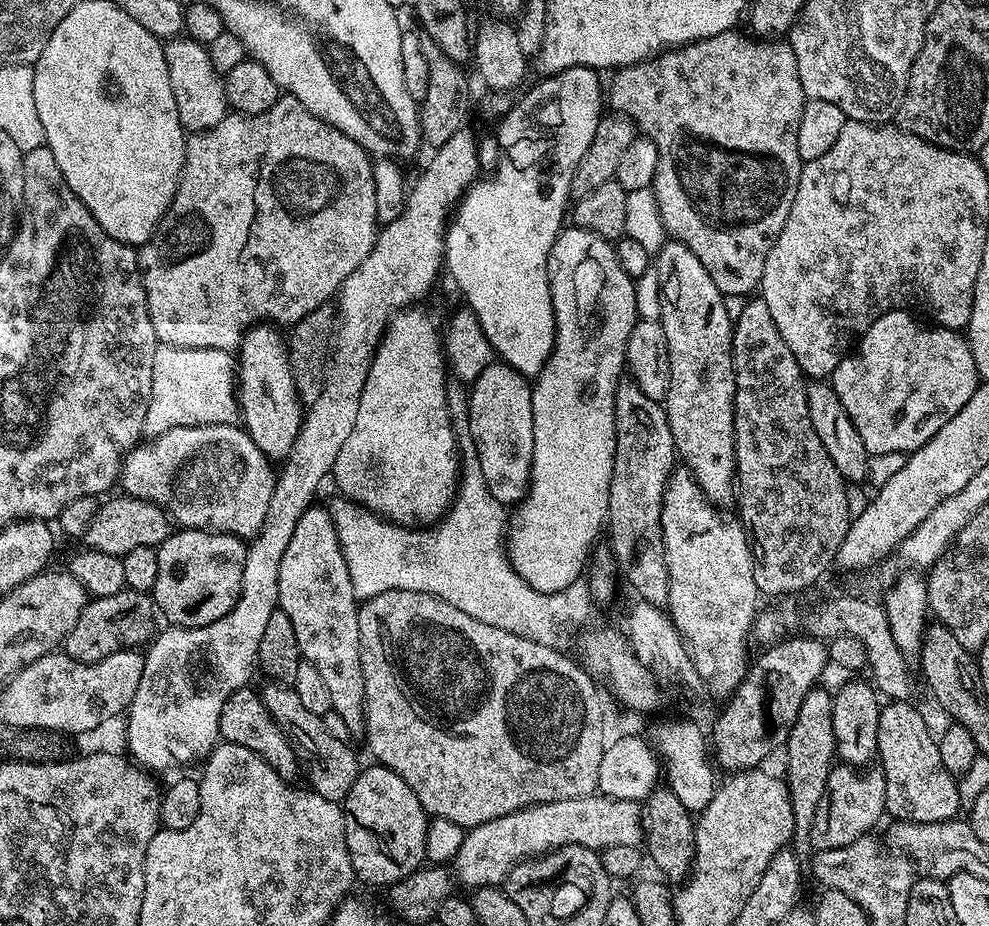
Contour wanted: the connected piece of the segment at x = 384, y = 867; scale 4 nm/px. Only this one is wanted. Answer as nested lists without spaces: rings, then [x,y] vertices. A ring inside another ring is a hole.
[[[383,766],[365,767],[358,774],[350,794],[342,801],[344,825],[346,826],[346,846],[350,850],[352,875],[364,884],[384,884],[391,886],[420,870],[425,863],[426,834],[430,817],[418,802],[414,790],[394,774],[394,770]]]

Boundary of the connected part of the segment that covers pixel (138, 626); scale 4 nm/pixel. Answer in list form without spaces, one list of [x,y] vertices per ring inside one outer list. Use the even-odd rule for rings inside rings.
[[[125,590],[109,596],[97,596],[89,599],[78,622],[74,622],[74,630],[70,630],[65,638],[62,651],[64,655],[83,664],[96,664],[110,658],[110,654],[136,650],[147,645],[157,631],[156,620],[158,621],[158,612],[147,592]]]

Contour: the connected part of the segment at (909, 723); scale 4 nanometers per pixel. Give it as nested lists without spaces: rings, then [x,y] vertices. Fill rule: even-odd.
[[[893,700],[885,703],[880,710],[878,718],[878,746],[876,754],[879,767],[884,770],[886,778],[886,806],[885,813],[893,821],[905,820],[915,824],[925,824],[926,822],[946,822],[957,819],[961,815],[962,803],[959,798],[959,786],[957,777],[942,766],[942,754],[937,737],[932,736],[928,729],[928,724],[924,721],[924,716],[915,708],[915,703],[907,700]]]

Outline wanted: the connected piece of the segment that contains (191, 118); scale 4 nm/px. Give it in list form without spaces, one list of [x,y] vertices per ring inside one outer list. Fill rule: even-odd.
[[[172,38],[164,44],[164,54],[178,118],[185,133],[199,134],[218,126],[218,122],[229,115],[230,109],[224,97],[224,76],[212,67],[207,47],[187,38]]]

